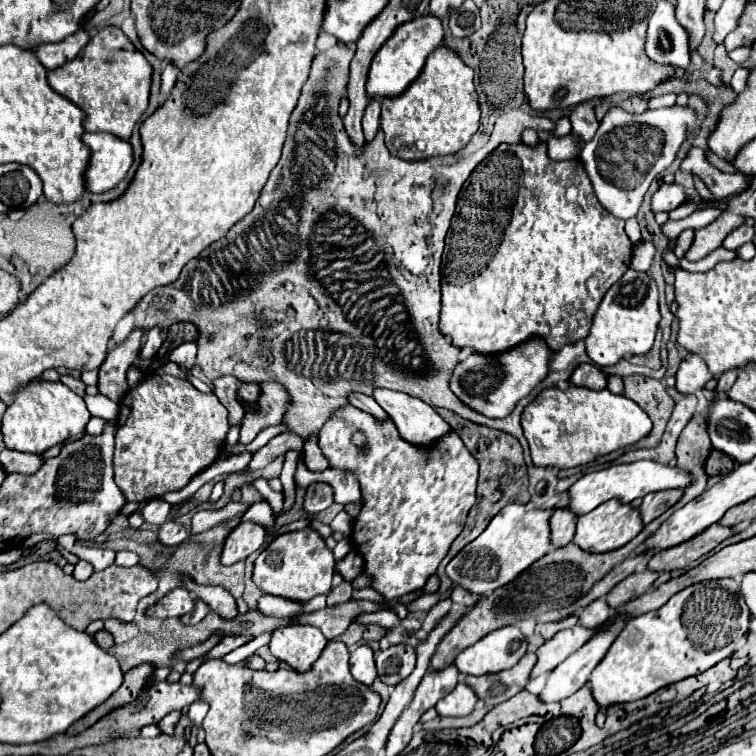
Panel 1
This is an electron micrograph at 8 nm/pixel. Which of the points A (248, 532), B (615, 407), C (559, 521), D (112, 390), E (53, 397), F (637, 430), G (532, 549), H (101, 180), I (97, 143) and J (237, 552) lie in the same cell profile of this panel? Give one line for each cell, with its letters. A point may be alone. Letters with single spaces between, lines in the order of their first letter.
A J
B F
C
D
E
G
H I

